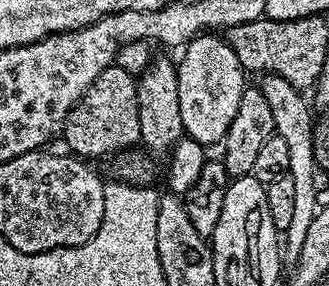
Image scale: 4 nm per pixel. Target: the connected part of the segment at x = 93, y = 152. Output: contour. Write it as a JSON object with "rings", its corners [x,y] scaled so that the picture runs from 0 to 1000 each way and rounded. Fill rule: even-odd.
{"rings":[[[353,217],[316,238],[252,343],[210,388],[191,437],[195,476],[198,503],[210,514],[201,521],[237,552],[331,552],[371,524],[401,521],[429,486],[410,269]]]}

